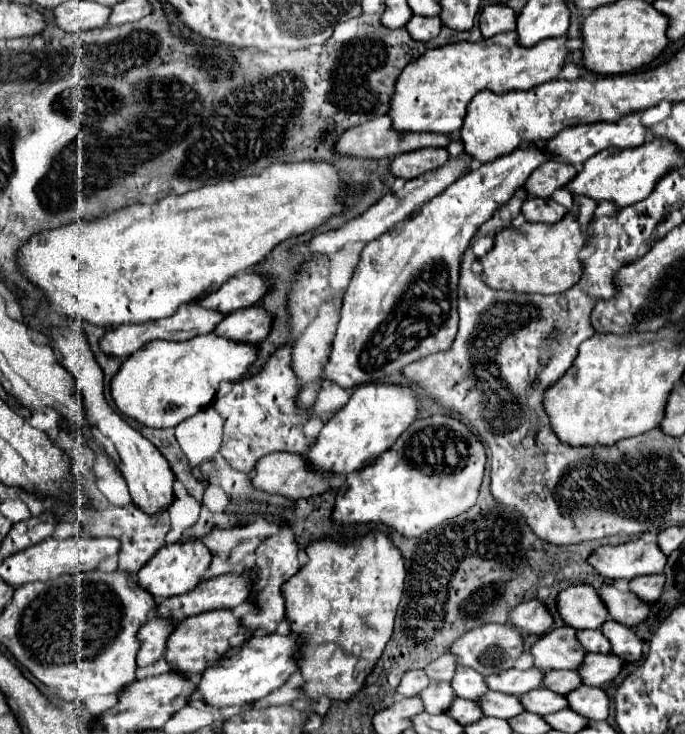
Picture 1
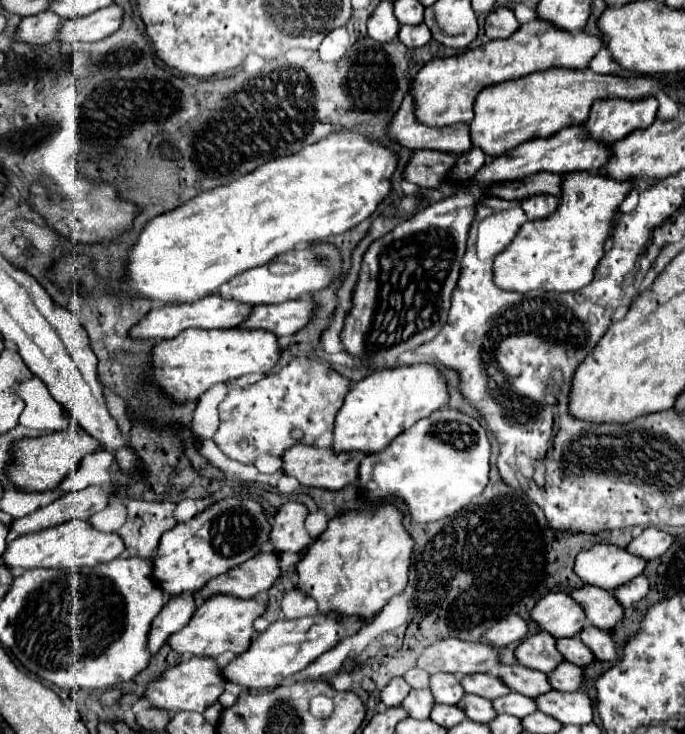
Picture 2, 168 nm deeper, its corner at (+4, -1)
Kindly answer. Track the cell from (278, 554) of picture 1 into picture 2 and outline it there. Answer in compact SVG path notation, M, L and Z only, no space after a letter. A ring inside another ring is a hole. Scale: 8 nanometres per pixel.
M287 502L281 506L281 510L275 514L271 532L269 532L269 542L273 546L275 554L285 554L285 552L303 552L309 544L309 534L305 532L305 518L307 518L307 508L297 502Z

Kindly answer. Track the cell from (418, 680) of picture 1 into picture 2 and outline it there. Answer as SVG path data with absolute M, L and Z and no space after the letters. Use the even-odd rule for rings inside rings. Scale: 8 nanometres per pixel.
M397 676L393 678L383 690L381 690L381 700L385 706L397 706L405 700L405 696L411 692L411 686L405 682L405 678Z

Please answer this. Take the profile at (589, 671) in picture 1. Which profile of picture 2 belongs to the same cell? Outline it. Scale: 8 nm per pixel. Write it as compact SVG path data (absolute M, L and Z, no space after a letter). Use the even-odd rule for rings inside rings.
M561 662L555 672L549 674L549 682L555 690L561 692L577 692L585 676L585 668L573 664L573 662Z

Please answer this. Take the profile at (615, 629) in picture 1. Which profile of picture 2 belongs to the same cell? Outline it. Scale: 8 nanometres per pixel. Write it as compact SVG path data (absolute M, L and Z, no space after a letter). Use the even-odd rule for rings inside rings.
M585 624L585 628L581 630L581 640L593 650L595 658L601 662L617 662L617 644L613 642L611 634L605 630L599 630L593 624Z

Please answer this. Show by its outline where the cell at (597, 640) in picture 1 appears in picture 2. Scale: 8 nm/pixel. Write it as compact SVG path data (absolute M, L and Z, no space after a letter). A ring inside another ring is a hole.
M573 636L573 638L561 638L557 642L557 650L561 650L563 658L573 662L573 664L579 664L579 666L587 666L595 660L593 652L581 642L579 636Z

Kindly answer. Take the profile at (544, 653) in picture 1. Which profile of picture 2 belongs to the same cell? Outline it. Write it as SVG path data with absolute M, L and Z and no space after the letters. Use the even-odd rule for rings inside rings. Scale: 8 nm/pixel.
M545 630L525 638L515 648L515 656L519 664L545 674L551 674L563 662L563 654L557 650L557 638L553 638Z

